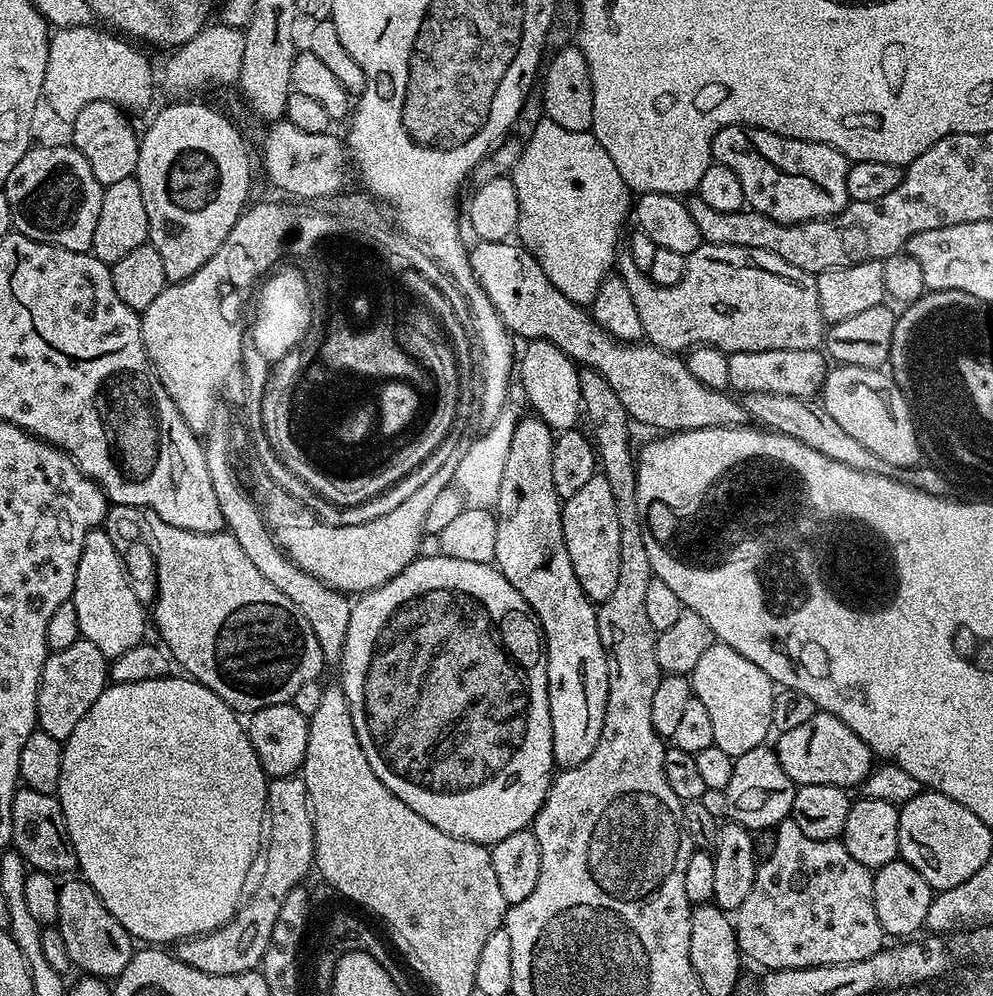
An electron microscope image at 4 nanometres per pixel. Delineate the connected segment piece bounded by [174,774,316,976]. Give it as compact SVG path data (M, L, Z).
M303 775L277 776L269 779L267 812L264 813L264 834L258 862L252 865L251 877L260 878L252 902L245 901L237 912L213 932L201 936L189 936L177 943L174 954L186 966L202 970L202 974L229 976L246 974L259 969L274 934L274 922L278 922L278 910L286 902L286 894L305 883L304 875L314 868L314 830L312 809L308 802L308 787Z

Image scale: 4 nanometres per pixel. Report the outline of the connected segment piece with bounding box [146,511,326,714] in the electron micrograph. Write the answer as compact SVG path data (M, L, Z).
M151 511L146 516L146 528L149 533L152 531L150 544L155 553L156 599L154 609L156 608L156 628L160 631L161 636L159 639L162 641L163 647L167 648L168 655L179 667L181 664L185 668L181 669L191 679L206 685L210 690L214 690L214 694L218 694L218 698L222 698L222 702L226 702L238 714L251 714L266 706L287 704L294 698L294 694L298 694L298 690L304 683L321 679L320 671L325 671L326 665L322 646L318 646L318 638L314 638L314 630L310 630L310 622L306 622L302 610L298 606L294 606L294 602L290 602L290 598L286 598L286 594L282 594L282 590L278 590L278 586L274 586L274 582L268 581L254 567L254 562L250 562L250 558L246 558L242 546L238 546L238 542L231 532L227 530L218 532L182 530L178 526L170 526L166 522L162 522L162 518L158 518L158 514Z

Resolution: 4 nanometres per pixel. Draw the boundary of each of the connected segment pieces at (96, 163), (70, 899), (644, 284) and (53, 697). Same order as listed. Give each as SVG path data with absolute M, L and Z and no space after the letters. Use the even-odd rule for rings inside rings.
M106 100L96 101L83 107L70 123L71 147L77 148L82 158L90 162L94 178L98 178L98 182L105 186L136 175L140 136L132 129L131 122L124 115L126 115L125 109L119 105Z
M76 878L67 879L70 881L63 881L60 884L58 894L58 920L56 923L56 927L62 934L62 938L65 939L66 950L69 951L71 962L78 970L80 968L79 971L82 971L85 975L97 976L105 980L115 979L117 976L120 976L122 970L124 970L130 962L134 951L133 937L131 937L122 924L106 910L105 904L86 880L82 878L77 878L77 880L72 879Z
M701 243L700 248L686 259L686 270L677 284L654 283L648 273L638 270L627 250L617 255L614 268L626 282L634 298L634 306L638 306L638 318L642 318L647 343L664 352L684 354L697 346L716 348L725 354L810 350L819 349L825 343L826 321L822 318L822 306L818 306L815 275L798 270L798 266L790 266L790 262L778 258L778 254L770 254L770 250Z
M83 638L74 642L74 646L66 646L66 650L49 652L42 678L38 686L36 699L36 723L39 731L50 734L50 738L66 741L74 734L74 726L82 722L86 710L94 706L98 694L102 694L110 680L109 657L94 646L94 642Z

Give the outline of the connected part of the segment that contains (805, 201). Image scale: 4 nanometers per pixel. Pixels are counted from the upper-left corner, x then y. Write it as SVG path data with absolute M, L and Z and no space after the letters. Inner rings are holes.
M731 124L714 134L712 158L738 174L745 205L753 212L766 214L766 218L774 218L774 222L801 224L837 216L850 202L846 194L850 161L828 144L795 140L764 128Z

